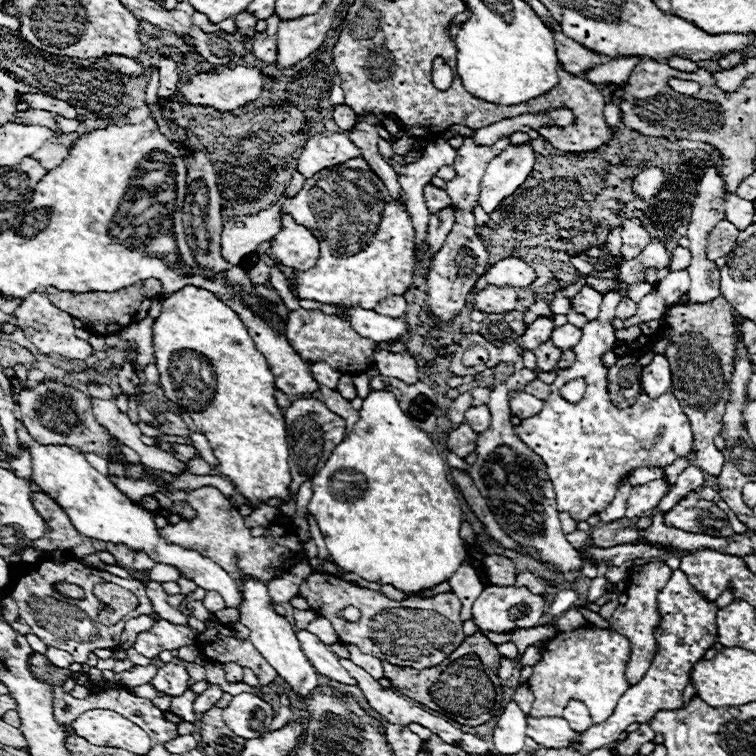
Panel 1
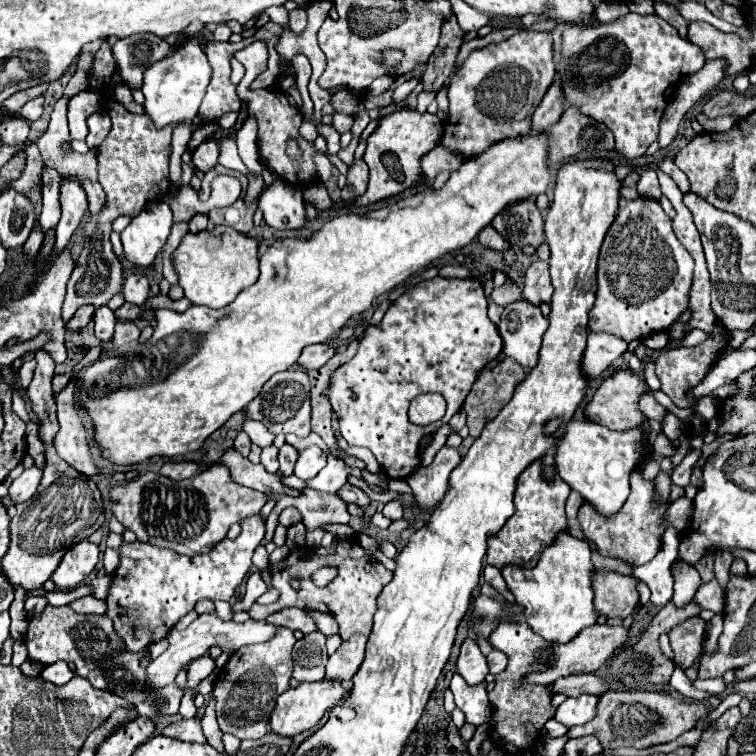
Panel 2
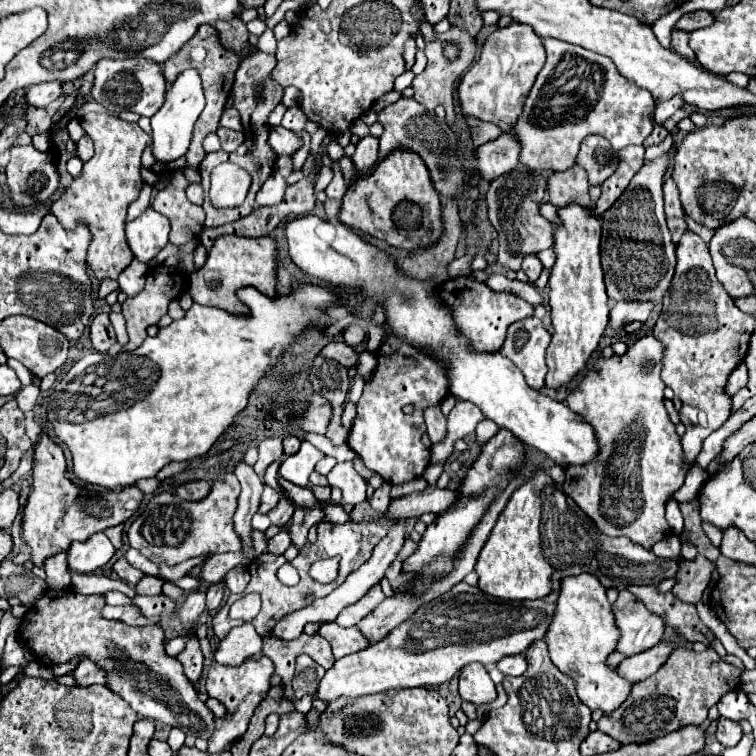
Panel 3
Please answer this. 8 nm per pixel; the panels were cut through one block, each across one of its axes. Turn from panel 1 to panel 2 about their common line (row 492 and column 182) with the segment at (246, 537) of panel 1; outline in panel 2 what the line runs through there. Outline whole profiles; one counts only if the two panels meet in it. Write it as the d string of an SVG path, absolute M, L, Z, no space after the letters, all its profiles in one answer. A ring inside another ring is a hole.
M182 186L178 196L166 196L164 202L170 206L174 214L174 222L188 222L196 214L208 214L210 206L208 202L202 202L198 198L198 192L190 186Z

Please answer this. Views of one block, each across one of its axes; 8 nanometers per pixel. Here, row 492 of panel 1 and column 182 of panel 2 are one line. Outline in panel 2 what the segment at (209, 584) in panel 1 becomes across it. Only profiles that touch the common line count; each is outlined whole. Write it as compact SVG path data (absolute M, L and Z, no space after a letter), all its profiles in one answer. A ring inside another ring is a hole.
M202 30L198 36L190 38L180 48L176 48L170 56L166 56L162 62L156 62L152 68L144 72L144 86L142 86L142 92L146 98L144 108L146 108L146 114L152 118L152 122L156 124L156 128L190 122L198 114L200 102L206 94L206 88L212 76L208 58L200 48L202 36L210 36L210 32Z

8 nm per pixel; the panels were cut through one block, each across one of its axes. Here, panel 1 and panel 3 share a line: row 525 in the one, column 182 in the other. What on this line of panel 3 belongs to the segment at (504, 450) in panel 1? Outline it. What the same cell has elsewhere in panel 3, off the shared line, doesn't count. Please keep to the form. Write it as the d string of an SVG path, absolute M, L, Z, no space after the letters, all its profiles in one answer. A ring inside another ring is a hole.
M226 472L224 476L212 482L212 490L206 498L198 502L182 500L170 492L156 492L140 516L132 522L126 536L132 548L140 550L152 562L168 562L176 564L202 554L216 552L240 552L242 538L234 530L234 512L236 500L240 494L240 484L234 472Z

